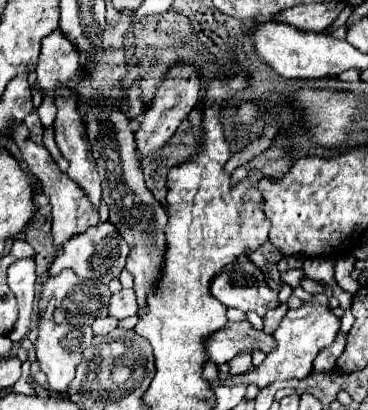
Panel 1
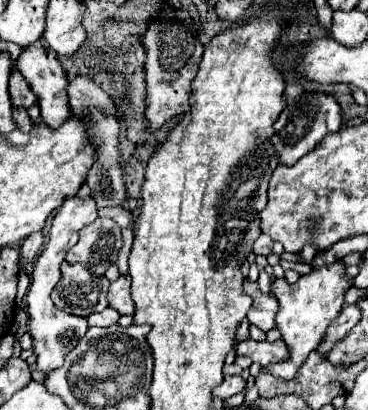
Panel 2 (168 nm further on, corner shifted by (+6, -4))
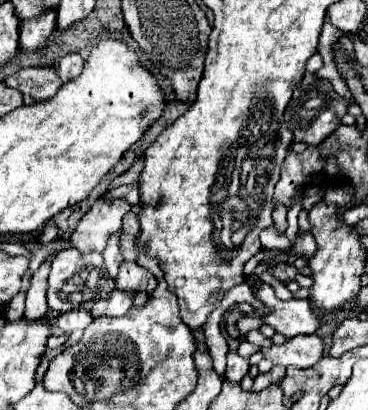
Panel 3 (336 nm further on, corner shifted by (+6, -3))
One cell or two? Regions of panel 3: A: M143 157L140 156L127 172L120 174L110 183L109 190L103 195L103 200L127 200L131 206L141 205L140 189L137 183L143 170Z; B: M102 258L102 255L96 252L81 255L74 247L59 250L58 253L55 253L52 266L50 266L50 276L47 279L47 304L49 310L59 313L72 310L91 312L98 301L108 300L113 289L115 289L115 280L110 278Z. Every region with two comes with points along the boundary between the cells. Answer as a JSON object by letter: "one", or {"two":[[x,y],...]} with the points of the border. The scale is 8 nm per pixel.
{"A":{"two":[[136,183],[120,184],[109,189]]},"B":"one"}

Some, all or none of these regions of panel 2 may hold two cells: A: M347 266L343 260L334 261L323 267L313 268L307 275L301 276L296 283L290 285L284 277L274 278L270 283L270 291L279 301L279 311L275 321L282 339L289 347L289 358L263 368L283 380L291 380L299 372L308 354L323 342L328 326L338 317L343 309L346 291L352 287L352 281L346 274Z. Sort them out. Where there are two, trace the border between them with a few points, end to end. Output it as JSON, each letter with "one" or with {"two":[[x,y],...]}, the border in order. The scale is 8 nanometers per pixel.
{"A":"one"}

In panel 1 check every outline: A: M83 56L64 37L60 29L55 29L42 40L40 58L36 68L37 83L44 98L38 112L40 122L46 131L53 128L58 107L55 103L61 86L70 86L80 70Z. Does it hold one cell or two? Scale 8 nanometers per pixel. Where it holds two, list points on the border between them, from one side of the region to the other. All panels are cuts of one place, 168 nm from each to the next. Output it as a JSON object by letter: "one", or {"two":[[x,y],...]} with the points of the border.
{"A":"one"}

